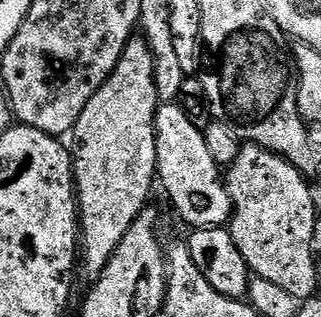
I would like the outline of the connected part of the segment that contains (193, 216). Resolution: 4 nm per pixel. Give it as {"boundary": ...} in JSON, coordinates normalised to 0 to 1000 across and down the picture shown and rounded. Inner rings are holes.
{"boundary":[[[505,325],[480,372],[480,429],[492,511],[489,574],[517,599],[533,647],[555,662],[555,678],[583,703],[583,719],[701,719],[729,672],[729,650],[695,543],[679,514],[660,508],[660,479],[648,473],[632,404],[614,401],[592,379],[589,356],[567,331]]]}

